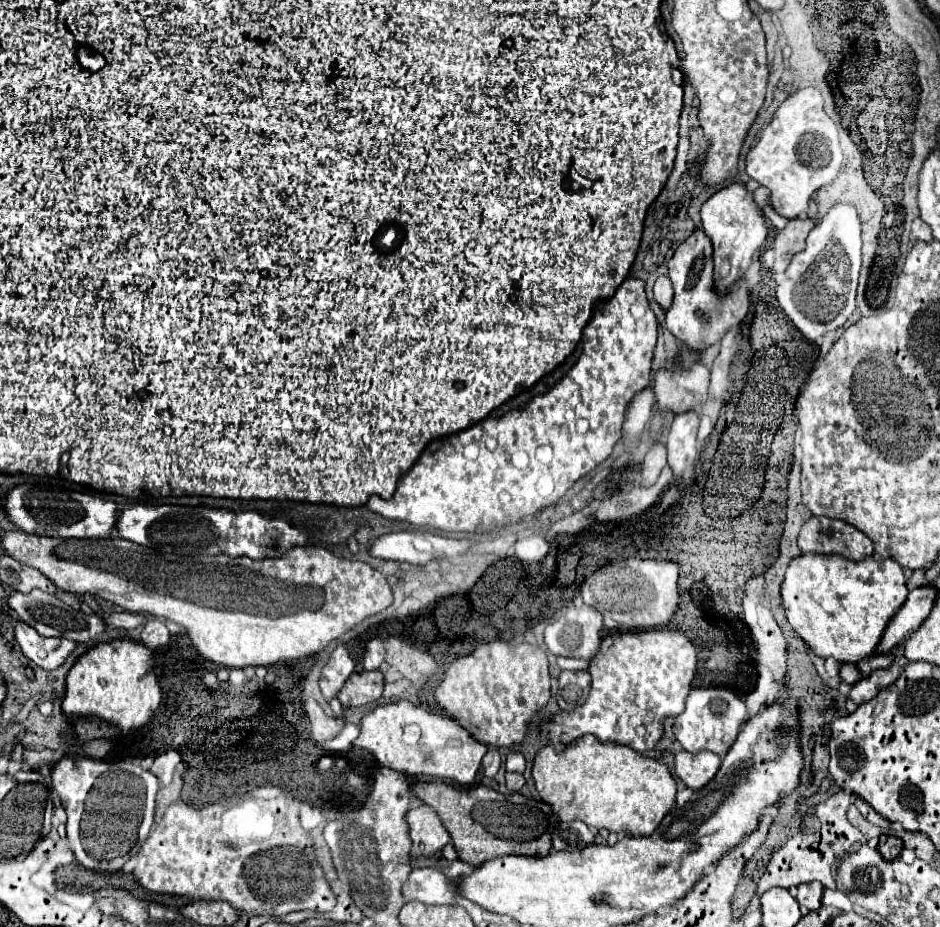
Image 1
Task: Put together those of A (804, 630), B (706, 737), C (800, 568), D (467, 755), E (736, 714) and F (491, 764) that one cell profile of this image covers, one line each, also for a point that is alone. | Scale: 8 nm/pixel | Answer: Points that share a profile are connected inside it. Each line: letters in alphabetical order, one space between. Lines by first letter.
A C
B E
D
F

